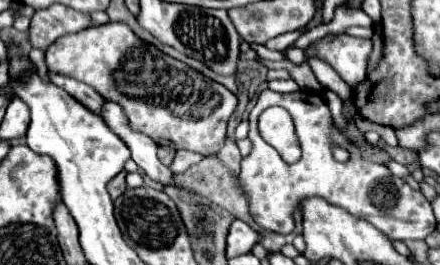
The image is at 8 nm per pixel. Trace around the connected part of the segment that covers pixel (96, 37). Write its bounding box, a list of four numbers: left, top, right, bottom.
[45,22,237,156]

